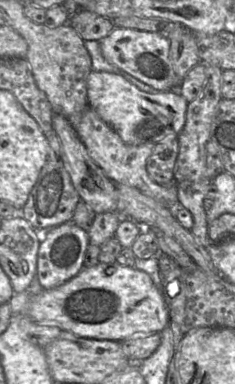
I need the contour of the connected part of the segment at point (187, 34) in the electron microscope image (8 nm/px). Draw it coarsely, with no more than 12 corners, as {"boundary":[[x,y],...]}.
{"boundary":[[176,25],[167,37],[178,87],[200,62],[192,32]]}

